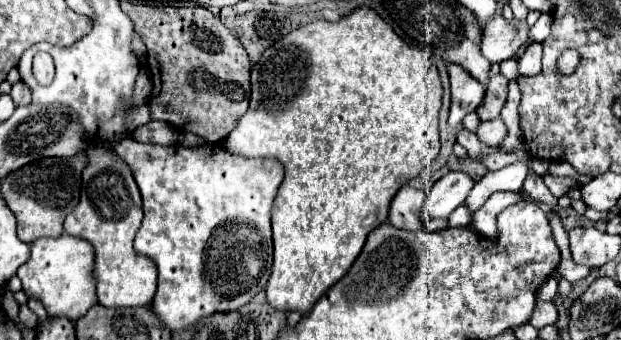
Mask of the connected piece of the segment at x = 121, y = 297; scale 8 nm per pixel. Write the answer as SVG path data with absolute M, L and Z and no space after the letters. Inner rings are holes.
M90 146L86 150L88 166L82 174L80 204L64 220L64 232L88 240L94 246L94 280L98 302L106 308L148 306L156 292L156 266L138 256L132 248L134 234L142 222L140 190L128 164L112 148Z

